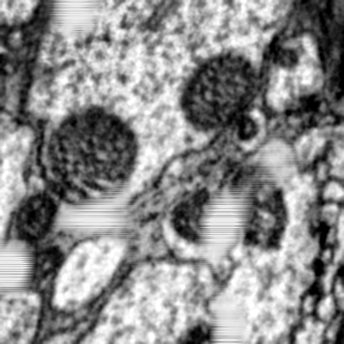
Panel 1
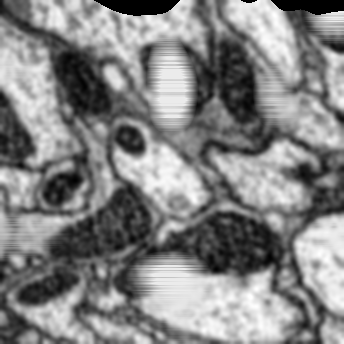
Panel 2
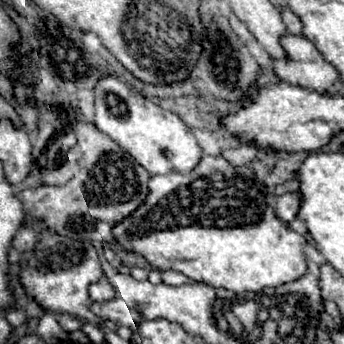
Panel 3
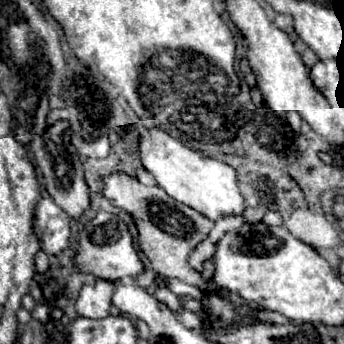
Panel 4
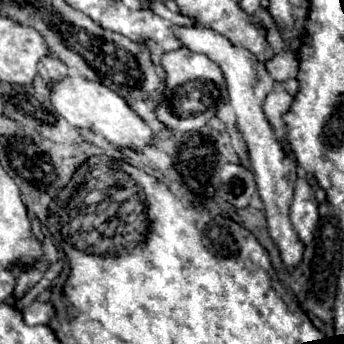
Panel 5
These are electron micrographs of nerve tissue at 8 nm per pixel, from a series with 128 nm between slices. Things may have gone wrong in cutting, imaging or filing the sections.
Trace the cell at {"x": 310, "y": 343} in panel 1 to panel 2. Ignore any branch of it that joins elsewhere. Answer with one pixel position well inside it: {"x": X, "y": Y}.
{"x": 211, "y": 276}

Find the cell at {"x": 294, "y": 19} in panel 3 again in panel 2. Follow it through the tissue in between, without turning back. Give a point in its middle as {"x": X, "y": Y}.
{"x": 313, "y": 78}

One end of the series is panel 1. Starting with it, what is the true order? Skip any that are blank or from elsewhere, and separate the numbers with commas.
1, 5, 4, 3, 2

